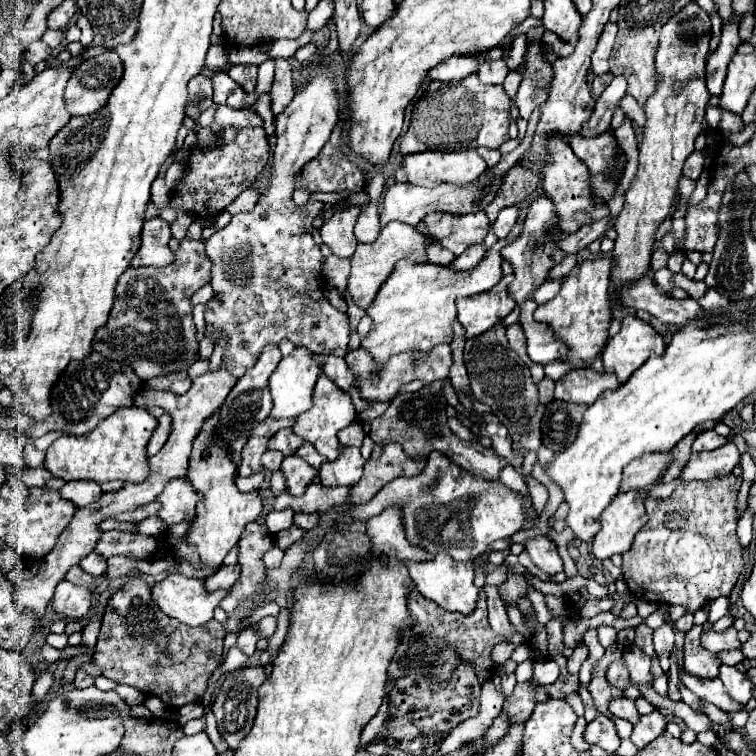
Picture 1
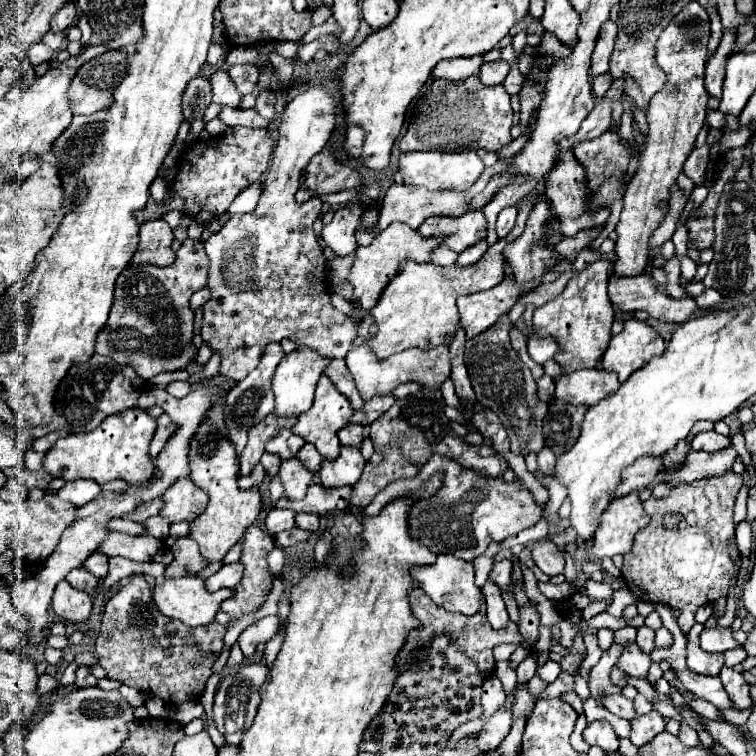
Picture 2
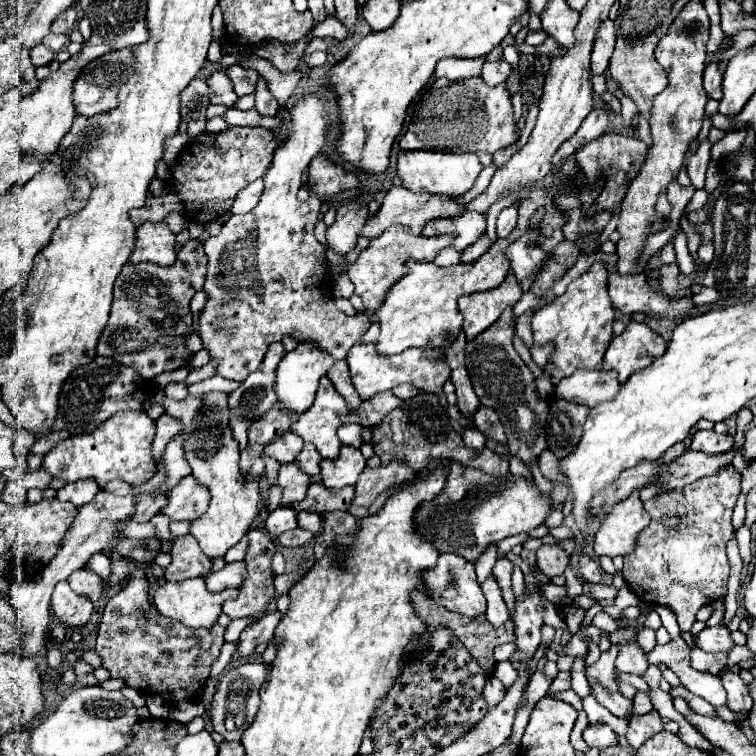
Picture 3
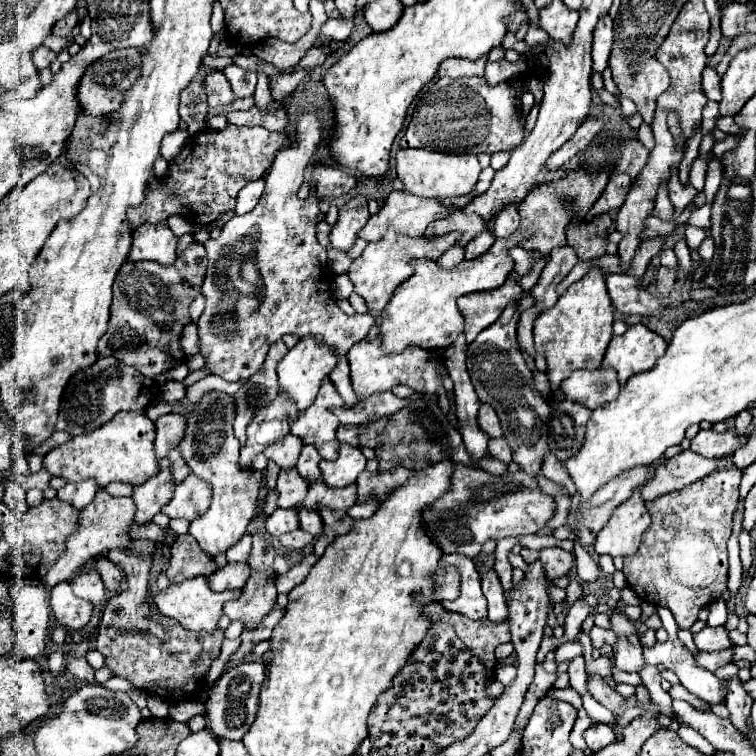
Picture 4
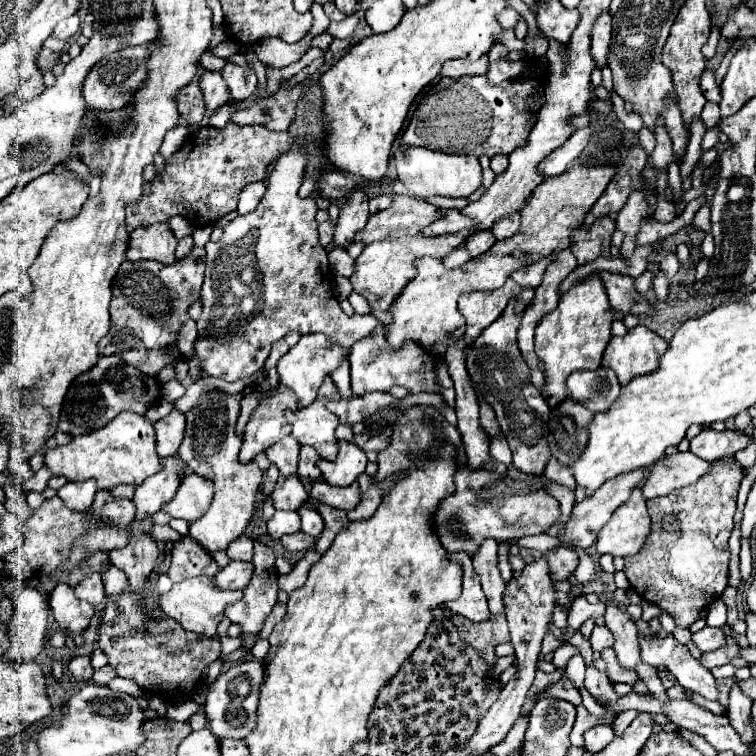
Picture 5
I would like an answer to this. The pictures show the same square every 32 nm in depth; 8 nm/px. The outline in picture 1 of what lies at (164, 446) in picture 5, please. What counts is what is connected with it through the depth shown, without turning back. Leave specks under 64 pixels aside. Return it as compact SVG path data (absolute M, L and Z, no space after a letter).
M164 413L158 418L158 428L156 428L156 432L154 432L154 436L152 436L150 444L148 444L148 456L156 454L166 444L170 432L172 432L172 420L170 420L168 414Z

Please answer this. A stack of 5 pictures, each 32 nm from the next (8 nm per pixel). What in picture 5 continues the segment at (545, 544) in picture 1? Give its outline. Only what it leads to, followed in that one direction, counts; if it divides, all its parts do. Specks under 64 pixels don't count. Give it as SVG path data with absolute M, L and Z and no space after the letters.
M558 548L558 550L550 550L544 554L548 558L550 564L550 572L552 572L552 580L554 582L562 582L568 580L572 576L572 572L578 566L578 552L570 550L570 548Z

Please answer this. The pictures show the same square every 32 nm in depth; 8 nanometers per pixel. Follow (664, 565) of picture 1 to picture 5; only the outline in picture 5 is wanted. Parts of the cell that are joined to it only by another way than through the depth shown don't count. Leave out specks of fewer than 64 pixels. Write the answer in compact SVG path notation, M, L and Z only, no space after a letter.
M720 458L714 462L708 474L702 476L698 482L672 490L666 496L648 500L652 532L644 548L636 556L626 558L624 574L642 600L660 606L674 618L676 624L684 628L690 628L690 624L700 618L700 612L716 598L720 598L724 588L728 586L728 562L730 562L728 538L734 528L732 516L736 512L736 496L742 478L744 478L744 468L734 458Z

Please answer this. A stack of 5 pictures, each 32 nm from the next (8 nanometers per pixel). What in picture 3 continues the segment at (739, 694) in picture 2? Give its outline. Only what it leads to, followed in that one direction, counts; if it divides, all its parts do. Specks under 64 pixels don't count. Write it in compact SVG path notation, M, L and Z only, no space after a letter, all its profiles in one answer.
M728 672L728 674L724 674L722 676L722 682L724 682L724 688L726 688L726 692L728 692L728 708L734 712L734 716L736 716L736 720L734 720L734 724L738 726L738 728L742 728L742 724L744 724L744 720L748 718L748 714L750 714L750 708L752 708L752 698L750 698L750 694L748 694L748 690L746 690L746 684L742 682L742 678L738 676L738 674L732 674L732 672Z

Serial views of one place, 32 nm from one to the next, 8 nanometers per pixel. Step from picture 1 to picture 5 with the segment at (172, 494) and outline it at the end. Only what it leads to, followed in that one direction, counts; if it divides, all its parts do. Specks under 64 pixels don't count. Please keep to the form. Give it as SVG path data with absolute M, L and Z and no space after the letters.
M192 472L182 480L176 496L170 502L166 502L162 510L172 518L194 522L200 516L204 516L204 512L210 508L212 496L214 496L214 484Z

